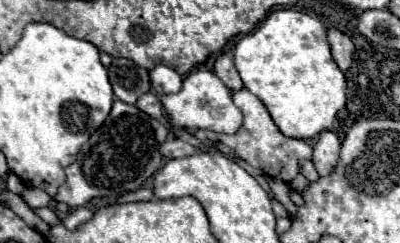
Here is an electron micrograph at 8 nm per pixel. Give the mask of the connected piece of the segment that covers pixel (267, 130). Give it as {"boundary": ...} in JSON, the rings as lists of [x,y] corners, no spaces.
{"boundary":[[[247,89],[235,91],[233,93],[233,101],[243,113],[243,127],[235,135],[219,135],[219,133],[211,133],[211,131],[199,129],[195,133],[195,137],[201,139],[203,143],[223,143],[223,145],[231,147],[239,157],[243,157],[249,165],[261,169],[265,175],[269,175],[273,179],[281,179],[285,183],[291,183],[299,175],[299,161],[313,157],[311,145],[307,141],[303,141],[303,139],[285,137],[277,129],[277,125],[273,123],[267,107],[251,91],[247,91]]]}

